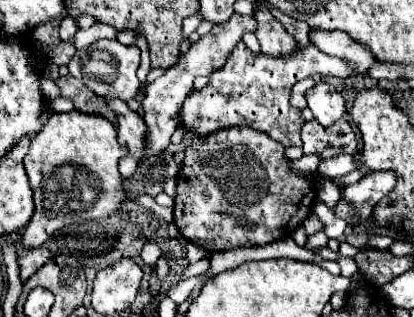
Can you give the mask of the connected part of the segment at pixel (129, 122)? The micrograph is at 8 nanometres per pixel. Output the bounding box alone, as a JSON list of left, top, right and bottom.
[108,102,146,178]

